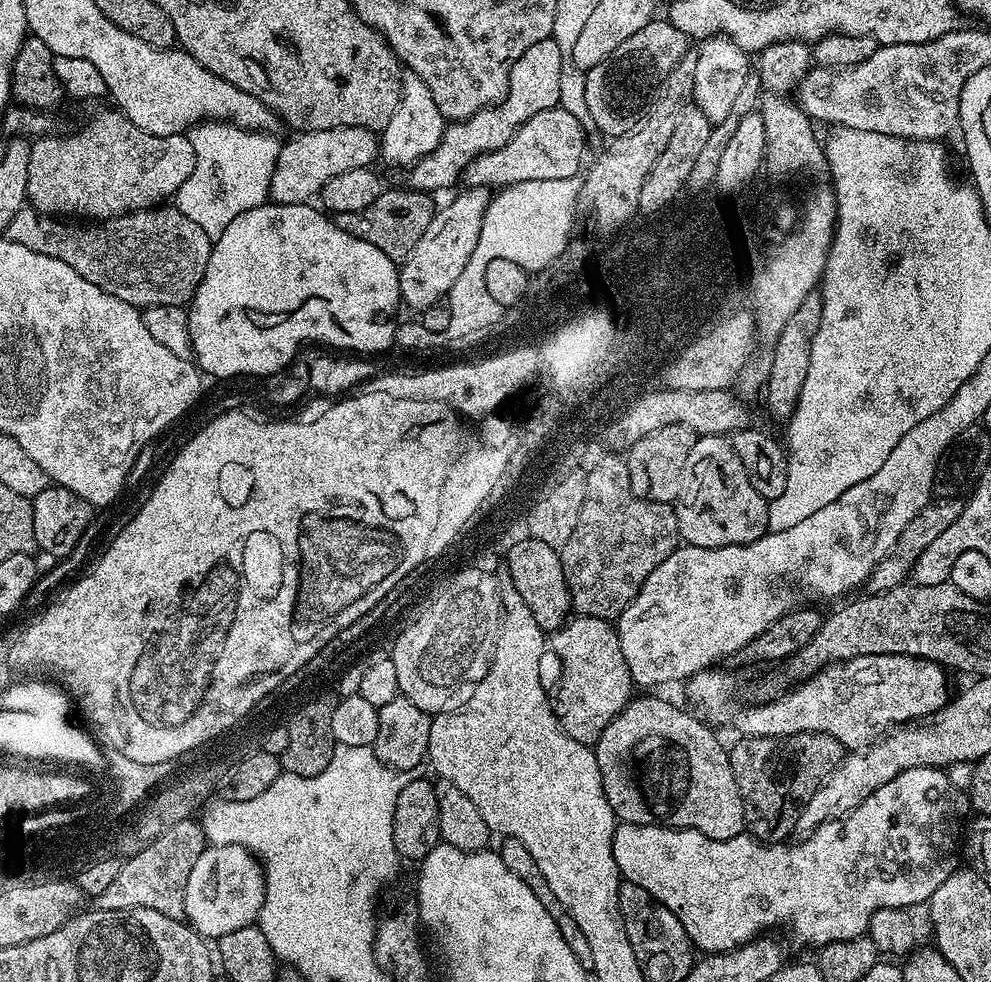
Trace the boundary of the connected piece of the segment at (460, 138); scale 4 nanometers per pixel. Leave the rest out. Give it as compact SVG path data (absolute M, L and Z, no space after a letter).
M549 38L534 42L534 46L530 46L530 50L526 50L526 54L522 54L510 70L512 85L508 87L508 95L500 103L478 110L478 114L470 118L449 123L439 146L411 166L411 187L429 194L436 194L439 188L450 187L455 180L463 177L474 158L506 146L506 142L510 142L510 138L514 138L517 130L534 118L534 114L557 107L560 102L560 71L565 62L566 54L556 40Z

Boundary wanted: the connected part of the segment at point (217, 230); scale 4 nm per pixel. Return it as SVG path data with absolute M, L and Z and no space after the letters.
M227 122L196 124L187 133L196 155L194 170L176 192L176 209L215 238L238 218L238 214L246 214L246 210L265 203L269 199L268 187L282 145L274 136L267 131L252 131Z

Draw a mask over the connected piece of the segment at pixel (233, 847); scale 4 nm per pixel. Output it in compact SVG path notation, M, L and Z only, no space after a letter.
M213 844L198 854L198 862L186 878L184 920L199 936L216 942L233 930L252 928L260 919L263 901L263 863L241 844Z

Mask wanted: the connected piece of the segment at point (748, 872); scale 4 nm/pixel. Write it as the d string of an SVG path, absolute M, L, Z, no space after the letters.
M915 767L914 770L903 771L902 774L898 774L897 778L891 779L890 782L886 782L885 785L880 786L878 790L874 792L874 794L870 795L869 798L864 799L863 802L861 802L858 807L855 808L855 810L848 813L845 817L838 820L827 820L823 826L817 828L815 832L811 833L811 835L805 839L808 841L806 841L805 844L797 850L797 852L795 852L795 850L792 848L787 848L789 846L787 843L761 842L751 834L741 834L739 836L735 836L734 838L730 838L729 840L711 840L710 838L706 838L706 834L695 832L689 828L665 828L659 824L625 824L623 822L617 823L616 833L612 839L612 849L614 850L614 862L618 866L621 877L623 877L627 883L637 884L641 890L643 890L649 897L651 897L653 901L655 901L655 903L663 904L664 907L669 908L669 910L678 918L678 922L682 922L682 926L686 930L686 934L690 937L690 939L692 939L693 945L695 945L695 947L699 949L701 953L711 954L713 952L730 952L734 948L740 948L743 946L743 944L749 944L751 940L757 939L757 937L759 937L761 934L767 933L764 932L767 930L767 928L774 928L776 926L782 925L788 926L793 936L798 941L810 946L814 946L814 948L821 948L829 945L830 942L850 941L863 937L867 933L870 918L872 918L873 914L880 909L903 908L906 910L909 908L914 908L914 905L916 904L920 904L922 902L927 903L928 901L931 901L935 890L938 890L938 887L942 886L942 884L946 882L947 878L950 878L950 875L956 872L956 869L960 866L960 861L958 861L958 852L960 850L961 853L962 850L962 832L960 836L958 829L961 828L962 822L966 814L969 815L969 812L970 805L968 802L967 793L963 789L956 788L953 783L950 782L947 773L943 769L932 767Z

